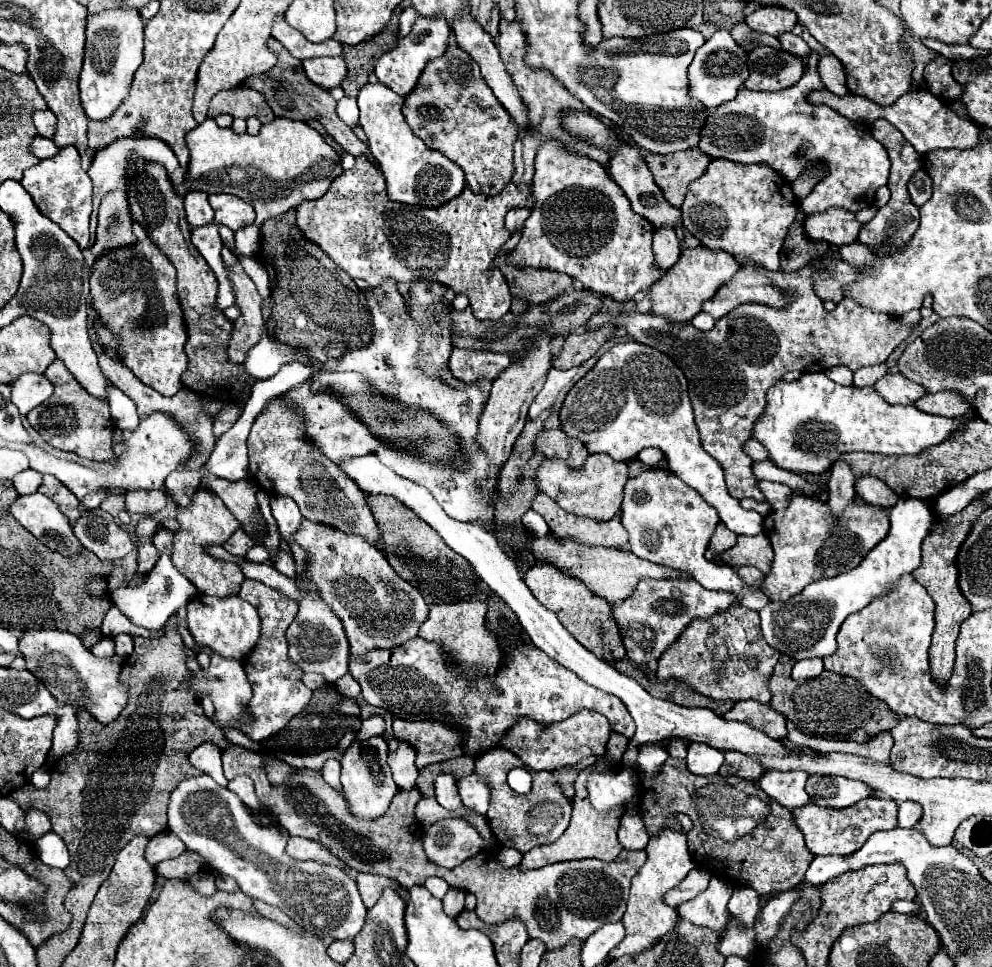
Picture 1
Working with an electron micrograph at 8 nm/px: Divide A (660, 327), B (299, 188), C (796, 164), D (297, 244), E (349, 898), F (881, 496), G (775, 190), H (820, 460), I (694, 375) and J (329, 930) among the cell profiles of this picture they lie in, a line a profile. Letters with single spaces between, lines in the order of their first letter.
A I
B
C
D
E J
F
G
H

